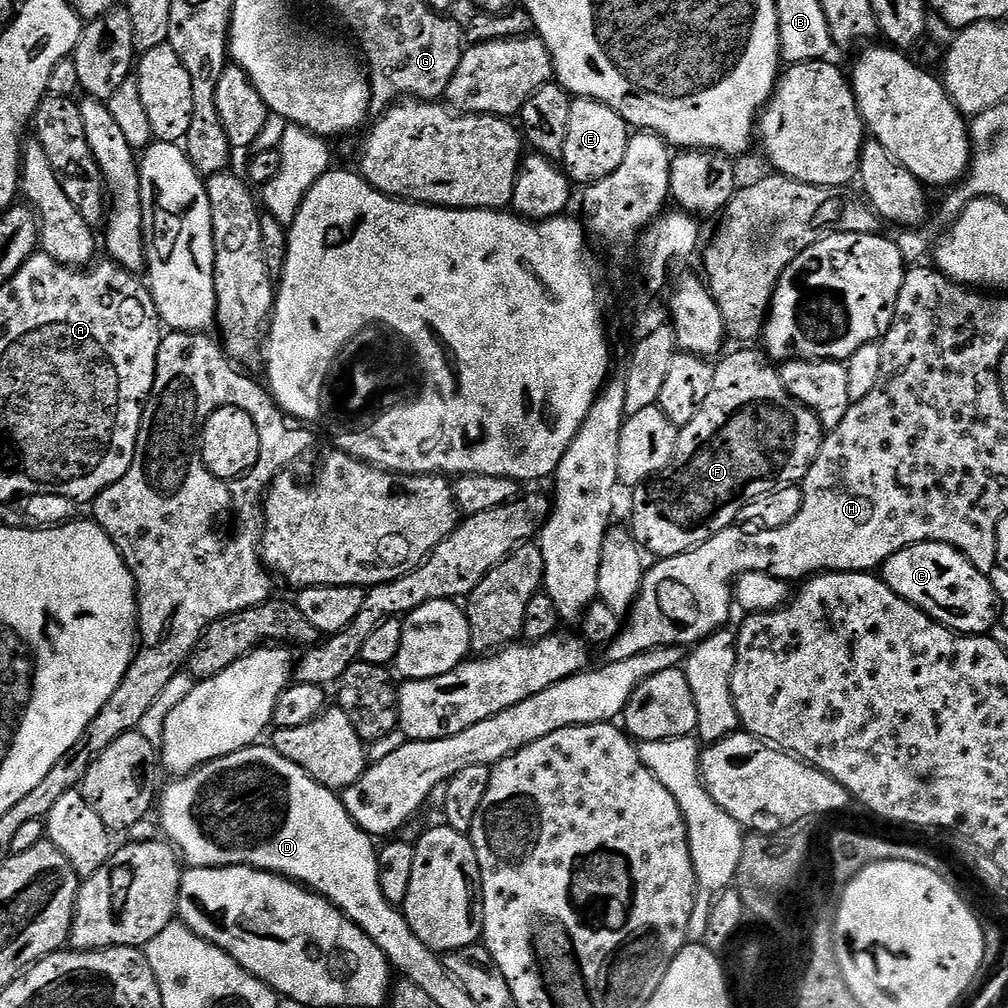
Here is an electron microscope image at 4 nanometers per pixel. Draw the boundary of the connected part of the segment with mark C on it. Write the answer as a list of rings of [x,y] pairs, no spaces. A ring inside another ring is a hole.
[[[933,540],[906,546],[882,565],[882,578],[894,594],[954,632],[983,636],[997,627],[998,605],[994,586],[989,577],[978,571],[954,546]]]

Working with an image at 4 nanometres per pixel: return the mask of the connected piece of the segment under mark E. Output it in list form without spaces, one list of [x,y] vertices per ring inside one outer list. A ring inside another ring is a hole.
[[[587,98],[573,99],[570,106],[570,126],[566,130],[566,146],[562,167],[576,186],[587,186],[614,174],[622,166],[630,135],[630,125],[610,106]]]

